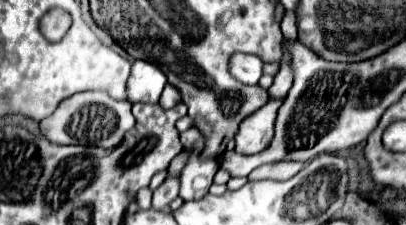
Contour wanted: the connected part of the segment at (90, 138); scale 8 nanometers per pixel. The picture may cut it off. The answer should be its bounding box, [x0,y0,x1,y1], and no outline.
[39,92,135,148]

